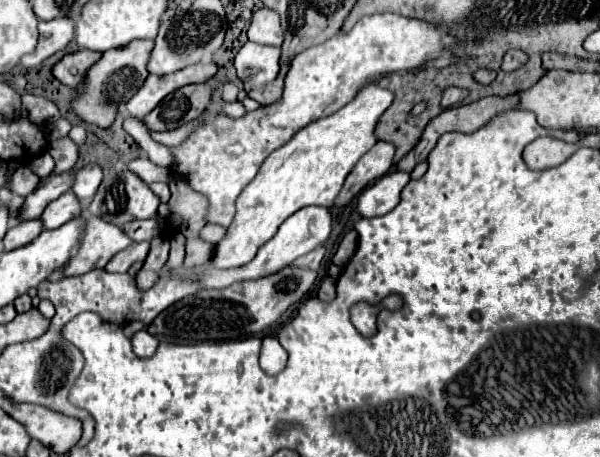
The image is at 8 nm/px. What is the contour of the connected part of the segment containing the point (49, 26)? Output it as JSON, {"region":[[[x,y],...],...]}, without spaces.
{"region":[[[68,17],[40,21],[38,29],[40,29],[40,39],[38,39],[36,51],[32,55],[22,57],[20,61],[26,69],[42,65],[48,57],[62,51],[74,39],[74,19],[68,19]]]}

